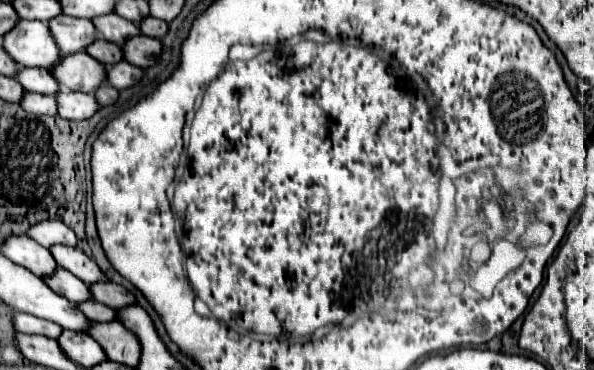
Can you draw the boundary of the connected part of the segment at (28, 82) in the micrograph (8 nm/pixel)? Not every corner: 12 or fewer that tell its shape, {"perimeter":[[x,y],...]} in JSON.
{"perimeter":[[20,68],[28,92],[56,96],[60,84],[44,68]]}

